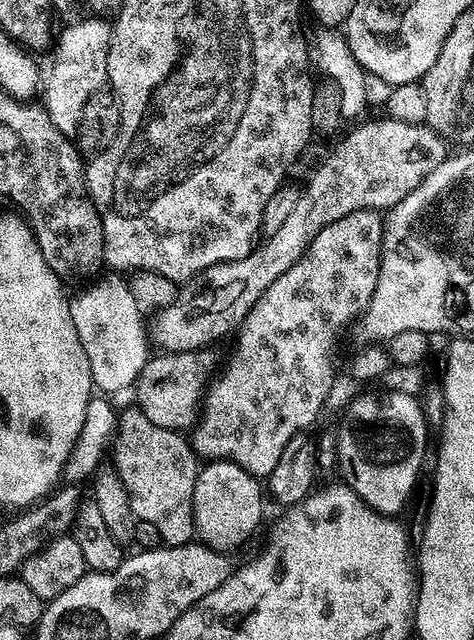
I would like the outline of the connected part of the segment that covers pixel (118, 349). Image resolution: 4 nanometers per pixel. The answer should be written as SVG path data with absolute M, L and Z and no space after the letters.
M110 273L101 279L91 282L86 291L71 300L70 312L77 336L88 354L95 388L111 395L129 386L131 388L137 382L152 347L148 325L144 323L145 314L136 304L129 282L118 273Z

